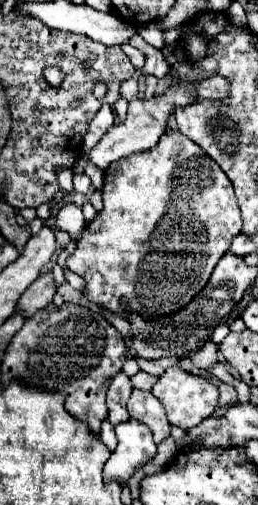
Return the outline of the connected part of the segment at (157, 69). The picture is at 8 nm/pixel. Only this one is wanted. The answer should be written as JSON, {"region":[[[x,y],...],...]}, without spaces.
{"region":[[[135,32],[135,34],[129,38],[129,44],[131,44],[131,46],[135,46],[135,48],[139,48],[141,52],[145,52],[145,54],[147,54],[147,62],[145,62],[145,66],[141,68],[141,72],[143,72],[143,74],[153,74],[153,76],[157,76],[157,78],[161,78],[161,76],[169,74],[171,66],[169,66],[169,64],[167,64],[167,60],[163,58],[161,50],[153,48],[151,44],[147,44],[147,42],[139,36],[139,32]]]}

